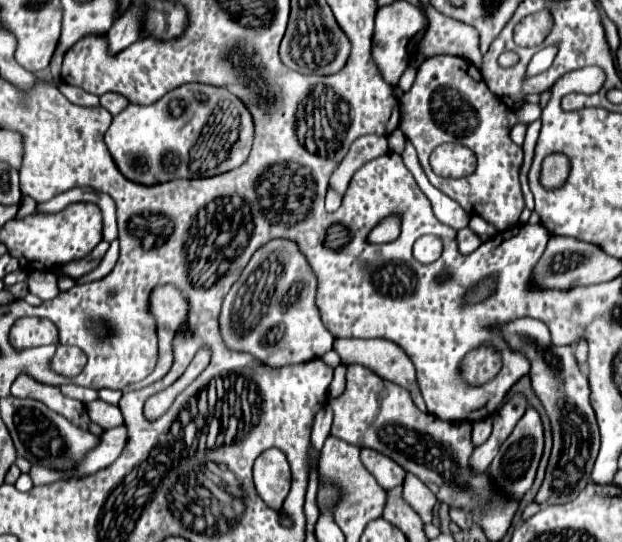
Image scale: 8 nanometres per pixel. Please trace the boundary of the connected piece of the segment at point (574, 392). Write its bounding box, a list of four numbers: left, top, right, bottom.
[499,319,599,505]

